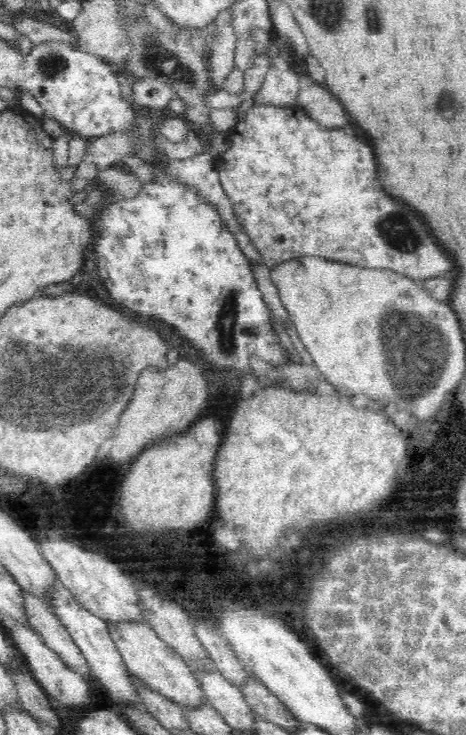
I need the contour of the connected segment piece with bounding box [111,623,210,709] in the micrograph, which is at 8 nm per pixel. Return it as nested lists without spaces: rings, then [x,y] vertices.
[[[120,625],[117,629],[111,629],[111,635],[128,670],[140,685],[170,699],[176,706],[184,709],[197,709],[210,704],[201,682],[188,663],[156,634],[150,625]]]

